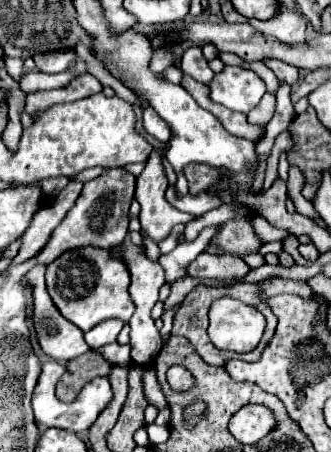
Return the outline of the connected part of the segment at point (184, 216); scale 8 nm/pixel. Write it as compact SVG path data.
M153 149L149 159L145 161L145 169L137 177L137 193L135 193L135 197L141 199L141 215L139 215L141 227L157 243L169 235L173 225L197 219L195 215L173 209L165 201L165 189L167 189L167 175L163 167L165 151L167 149Z

